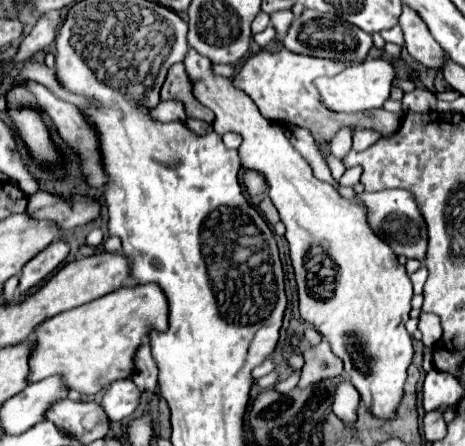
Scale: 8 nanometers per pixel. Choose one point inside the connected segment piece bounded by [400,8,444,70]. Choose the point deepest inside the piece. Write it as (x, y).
(418, 41)

